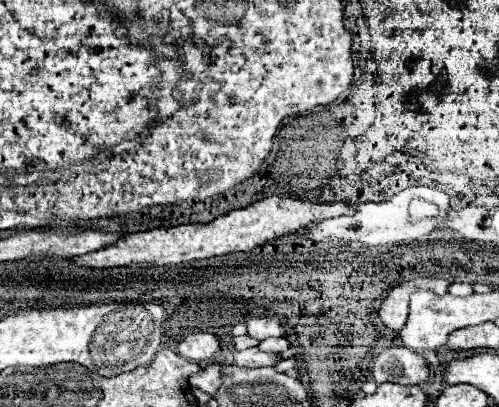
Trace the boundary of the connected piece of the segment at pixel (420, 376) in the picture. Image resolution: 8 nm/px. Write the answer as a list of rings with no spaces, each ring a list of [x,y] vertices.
[[[393,347],[377,357],[373,377],[379,385],[387,381],[399,385],[425,385],[429,383],[429,365],[411,349]]]

